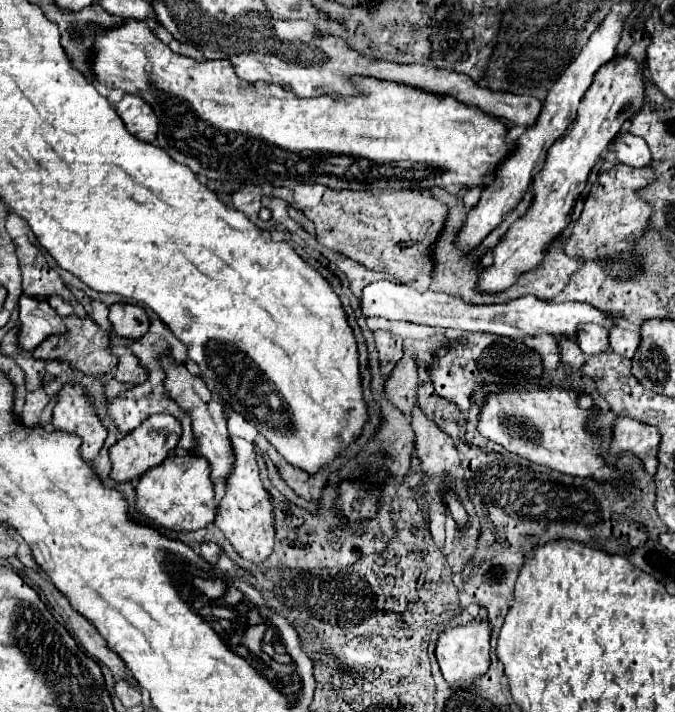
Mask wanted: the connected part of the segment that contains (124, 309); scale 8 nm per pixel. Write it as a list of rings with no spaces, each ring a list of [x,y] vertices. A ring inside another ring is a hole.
[[[113,304],[109,308],[109,320],[113,332],[125,338],[141,338],[149,330],[147,312],[137,304]]]

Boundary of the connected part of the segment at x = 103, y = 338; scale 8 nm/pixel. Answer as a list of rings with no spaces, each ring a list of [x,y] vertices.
[[[87,316],[67,318],[67,334],[49,336],[41,346],[37,346],[37,350],[33,350],[33,358],[67,362],[73,370],[79,370],[83,374],[111,374],[117,364],[117,358],[109,350],[109,332],[101,330]]]

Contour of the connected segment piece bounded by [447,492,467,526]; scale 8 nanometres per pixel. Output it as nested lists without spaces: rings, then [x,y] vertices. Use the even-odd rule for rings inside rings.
[[[453,492],[447,494],[447,506],[449,506],[449,512],[451,512],[451,516],[455,518],[457,526],[465,526],[465,522],[467,522],[467,512],[463,510],[463,506],[459,504],[459,500],[457,500],[457,496],[455,496]]]

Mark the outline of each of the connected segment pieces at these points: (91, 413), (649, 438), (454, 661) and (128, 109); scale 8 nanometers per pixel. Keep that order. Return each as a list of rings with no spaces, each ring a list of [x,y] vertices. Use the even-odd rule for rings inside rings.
[[[71,384],[63,386],[59,392],[59,404],[53,410],[53,428],[77,434],[83,440],[79,452],[85,462],[91,462],[99,454],[107,436],[83,388]]]
[[[619,416],[613,426],[613,440],[611,440],[609,452],[635,454],[643,462],[643,470],[649,476],[653,476],[657,470],[657,444],[659,444],[657,428],[643,426],[641,422]]]
[[[471,622],[465,626],[457,626],[451,630],[445,630],[439,640],[437,640],[437,660],[441,666],[443,678],[453,686],[453,688],[467,688],[471,686],[477,678],[481,678],[487,668],[489,668],[489,624],[487,622]]]
[[[125,94],[115,104],[115,110],[133,136],[137,136],[143,142],[153,142],[157,138],[157,128],[159,128],[157,116],[153,114],[151,106],[143,102],[139,96]]]

